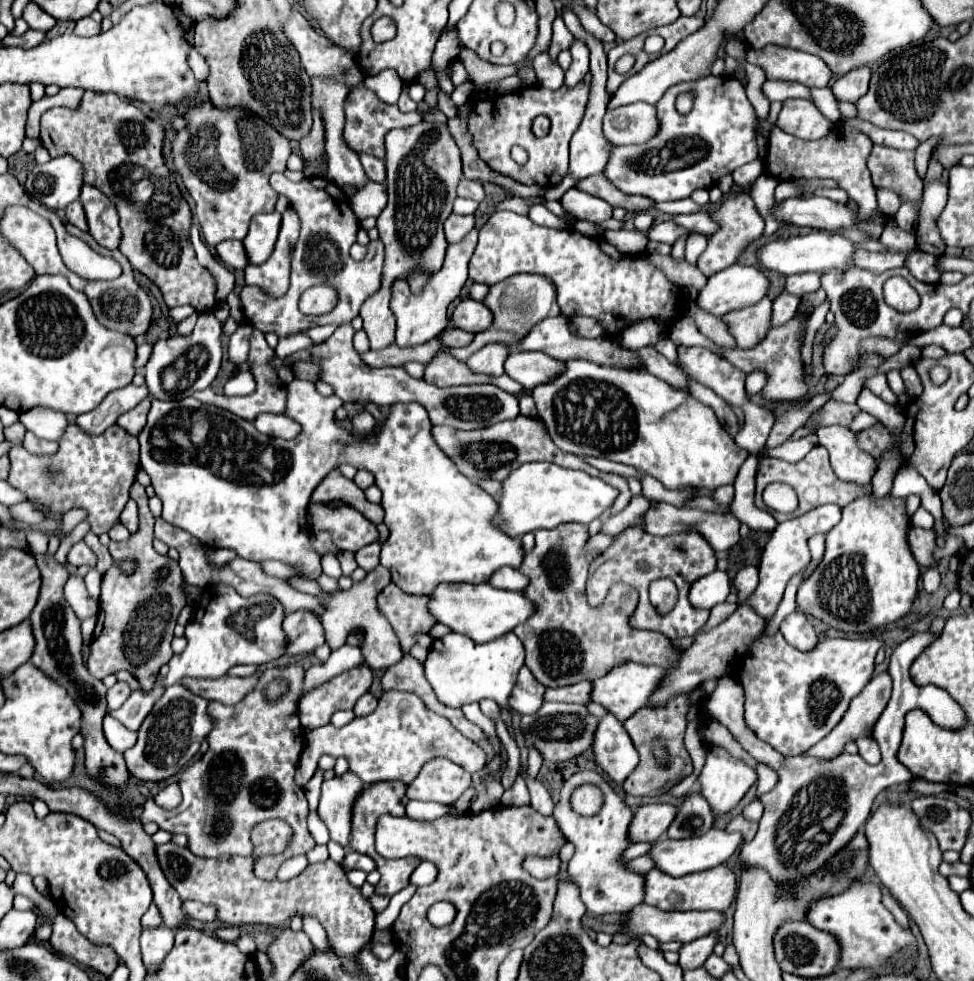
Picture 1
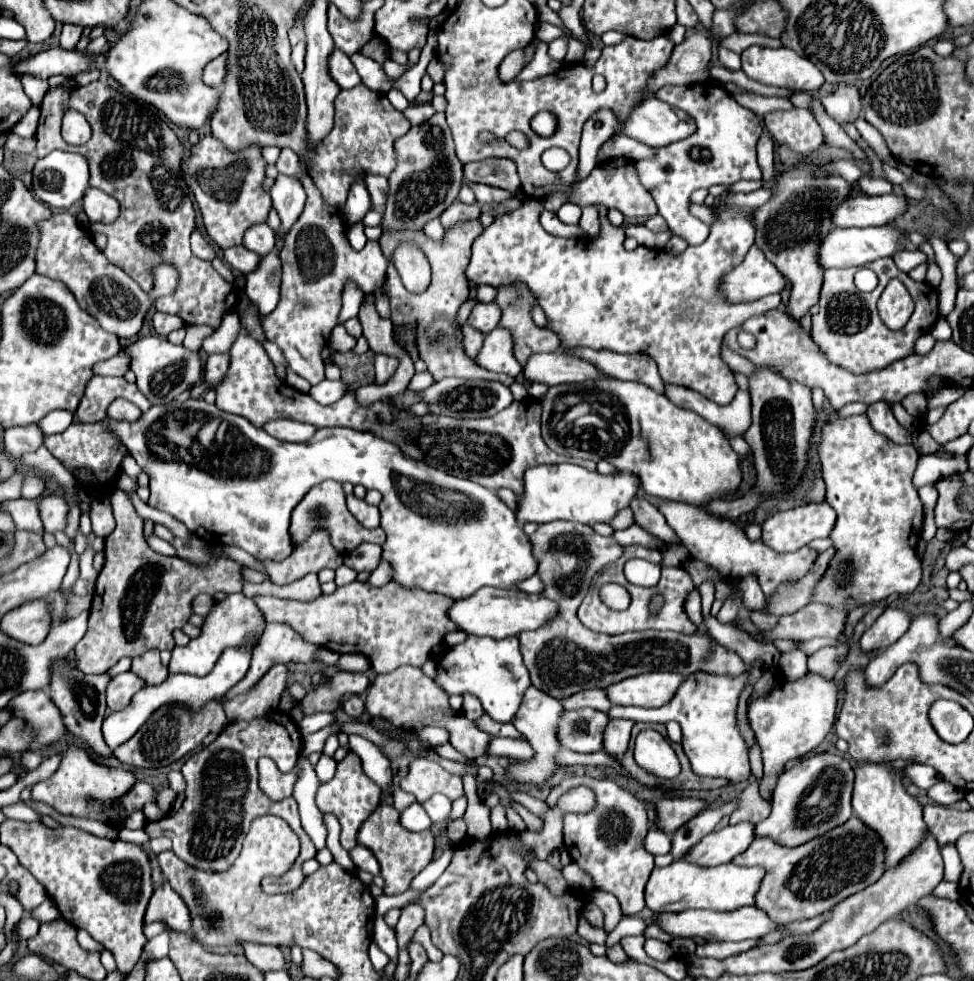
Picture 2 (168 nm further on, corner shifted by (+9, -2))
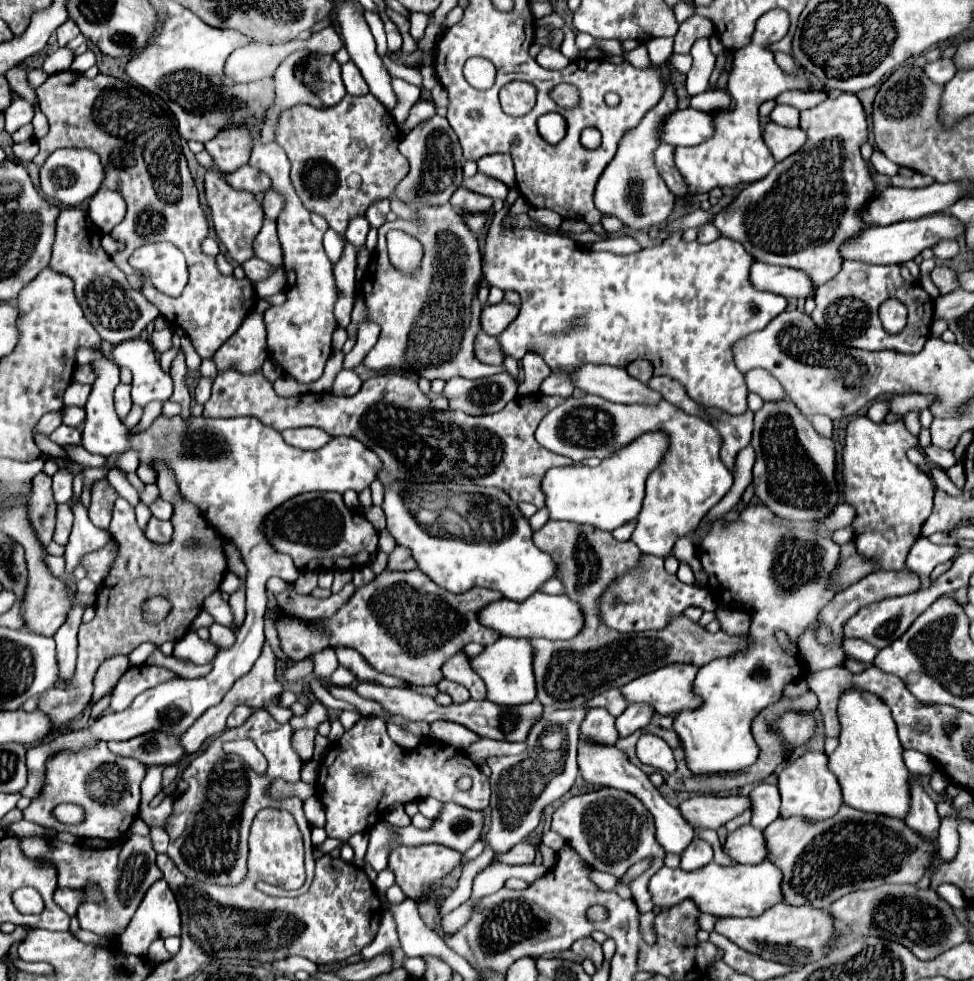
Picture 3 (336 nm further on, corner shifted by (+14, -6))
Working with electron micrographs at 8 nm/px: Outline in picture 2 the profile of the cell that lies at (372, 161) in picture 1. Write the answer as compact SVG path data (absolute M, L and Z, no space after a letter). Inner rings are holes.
M365 175L365 185L371 195L371 203L375 211L385 209L385 193L389 191L389 181L387 177L377 177L377 175Z

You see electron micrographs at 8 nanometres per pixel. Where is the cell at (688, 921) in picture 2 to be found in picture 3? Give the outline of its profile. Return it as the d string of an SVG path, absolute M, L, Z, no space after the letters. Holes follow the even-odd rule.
M778 903L766 909L758 917L720 917L714 923L714 931L728 937L738 947L746 949L748 953L762 955L764 959L792 963L792 965L806 965L824 957L830 949L826 947L828 939L834 935L834 919L828 917L826 911L808 909L808 907L792 907Z

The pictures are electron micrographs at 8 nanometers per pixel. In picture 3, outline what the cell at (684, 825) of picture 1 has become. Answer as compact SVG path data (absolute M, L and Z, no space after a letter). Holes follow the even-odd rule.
M698 835L692 839L692 845L688 845L682 855L680 855L680 867L684 871L692 871L698 867L704 867L712 861L712 845L706 843L704 839L700 839Z

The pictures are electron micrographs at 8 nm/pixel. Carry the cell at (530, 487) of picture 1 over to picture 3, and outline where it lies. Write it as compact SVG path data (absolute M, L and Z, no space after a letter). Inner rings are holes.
M644 433L638 441L626 445L610 459L604 459L598 467L552 467L544 475L540 487L546 497L550 519L592 525L602 531L614 531L616 527L634 521L644 499L646 477L662 461L666 449L668 441L664 433Z

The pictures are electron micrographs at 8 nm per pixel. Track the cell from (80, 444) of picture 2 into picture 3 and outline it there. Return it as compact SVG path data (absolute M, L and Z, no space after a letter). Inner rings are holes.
M60 425L52 435L50 439L54 443L58 443L60 447L68 447L68 445L82 445L82 435L76 427L68 427L68 425Z

